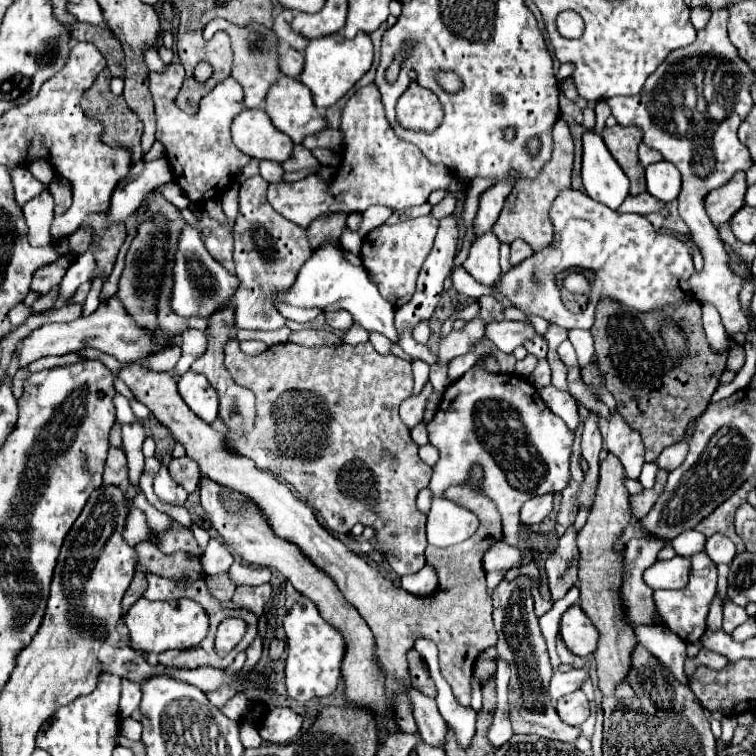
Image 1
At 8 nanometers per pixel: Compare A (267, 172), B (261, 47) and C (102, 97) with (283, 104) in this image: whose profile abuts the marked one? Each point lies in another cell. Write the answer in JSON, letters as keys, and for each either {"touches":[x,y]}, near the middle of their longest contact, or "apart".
{"A":"apart","B":{"touches":[268,91]},"C":"apart"}

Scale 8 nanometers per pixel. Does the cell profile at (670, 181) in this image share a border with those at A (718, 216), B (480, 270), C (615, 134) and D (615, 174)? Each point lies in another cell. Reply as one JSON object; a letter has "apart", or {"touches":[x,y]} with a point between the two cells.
{"A":"apart","B":"apart","C":{"touches":[645,179]},"D":"apart"}

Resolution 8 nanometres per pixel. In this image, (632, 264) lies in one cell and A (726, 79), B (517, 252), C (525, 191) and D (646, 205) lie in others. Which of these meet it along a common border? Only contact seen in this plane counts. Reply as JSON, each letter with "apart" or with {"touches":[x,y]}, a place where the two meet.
{"A":{"touches":[689,284]},"B":{"touches":[524,260]},"C":{"touches":[551,221]},"D":{"touches":[631,212]}}

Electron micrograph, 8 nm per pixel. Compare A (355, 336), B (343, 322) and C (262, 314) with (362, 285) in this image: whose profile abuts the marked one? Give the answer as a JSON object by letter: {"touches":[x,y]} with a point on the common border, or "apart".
{"A":{"touches":[361,326]},"B":{"touches":[342,310]},"C":{"touches":[289,288]}}

